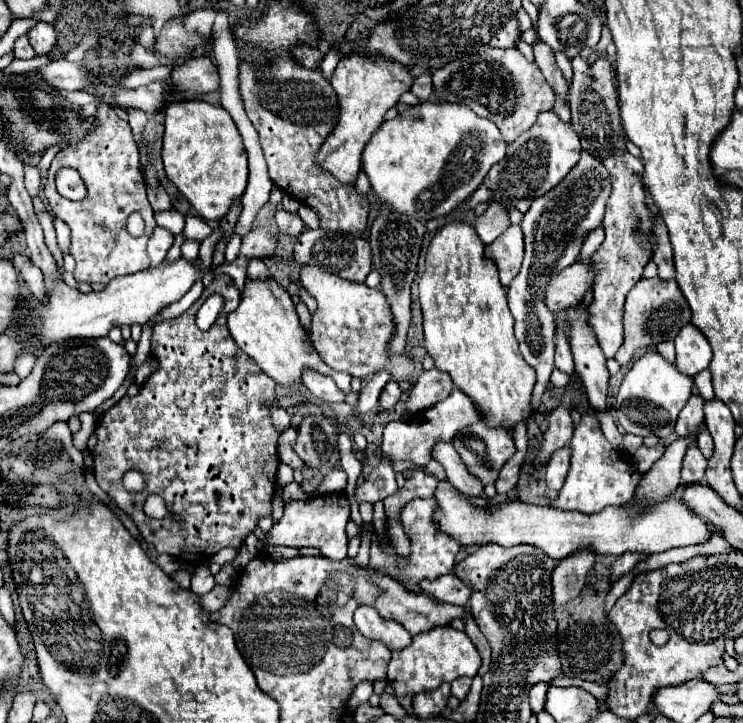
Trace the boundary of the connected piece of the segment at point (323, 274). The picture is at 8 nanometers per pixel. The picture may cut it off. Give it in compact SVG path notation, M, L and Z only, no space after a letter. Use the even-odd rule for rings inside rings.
M302 267L300 281L302 281L304 289L318 301L318 309L316 309L316 315L312 317L312 325L310 325L310 335L326 365L330 365L334 371L346 371L348 375L352 375L356 379L364 379L376 371L388 371L392 375L392 379L396 379L396 381L412 379L414 361L412 361L410 351L392 355L388 350L388 343L392 341L392 335L396 333L396 323L392 317L392 309L386 301L386 295L380 289L370 289L366 283L350 283L328 271L322 271L320 267Z

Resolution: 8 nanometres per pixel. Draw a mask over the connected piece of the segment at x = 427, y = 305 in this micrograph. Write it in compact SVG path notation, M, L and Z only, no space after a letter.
M450 221L428 245L426 269L418 283L418 297L424 315L424 345L440 371L450 373L454 385L476 401L490 427L506 425L512 429L518 421L532 415L530 395L536 373L524 361L514 337L514 317L506 303L506 289L498 281L498 267L486 255L486 245L466 221Z

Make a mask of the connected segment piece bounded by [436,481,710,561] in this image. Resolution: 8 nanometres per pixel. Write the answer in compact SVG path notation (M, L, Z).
M440 481L436 489L438 513L436 521L440 529L460 541L460 545L484 545L500 543L504 547L528 543L540 547L552 559L564 559L578 549L592 547L596 553L604 555L622 555L624 551L640 553L662 553L680 545L694 545L708 539L710 523L692 515L688 507L680 503L676 495L670 495L662 503L648 507L644 511L624 509L624 507L606 507L600 513L584 515L576 511L560 511L540 505L530 505L522 501L504 503L502 509L478 509L464 495L460 495L448 481Z

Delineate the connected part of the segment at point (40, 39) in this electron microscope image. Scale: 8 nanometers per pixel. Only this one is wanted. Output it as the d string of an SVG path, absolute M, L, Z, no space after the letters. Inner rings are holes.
M40 21L28 31L28 41L38 55L46 55L56 43L56 31L50 23Z

